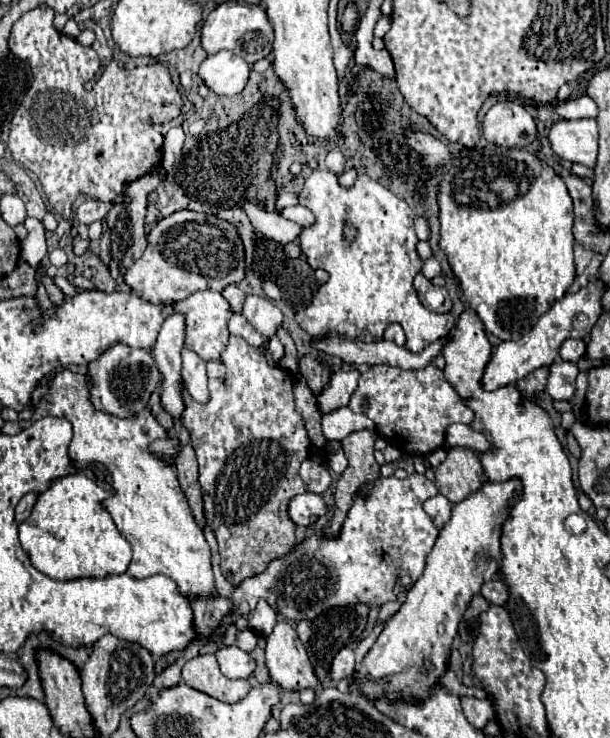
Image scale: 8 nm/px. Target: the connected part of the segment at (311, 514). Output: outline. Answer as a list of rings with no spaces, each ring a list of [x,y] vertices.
[[[300,493],[292,497],[290,507],[288,507],[288,515],[298,527],[314,525],[314,521],[320,515],[324,515],[324,511],[326,511],[326,503],[316,493]]]

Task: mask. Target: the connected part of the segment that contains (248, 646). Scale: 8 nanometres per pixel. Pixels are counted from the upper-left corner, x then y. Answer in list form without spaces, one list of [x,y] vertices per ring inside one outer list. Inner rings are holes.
[[[246,629],[246,631],[240,631],[240,633],[238,633],[236,645],[238,645],[242,651],[248,651],[248,653],[250,653],[250,651],[256,647],[256,643],[258,643],[258,637],[256,637],[254,631]]]

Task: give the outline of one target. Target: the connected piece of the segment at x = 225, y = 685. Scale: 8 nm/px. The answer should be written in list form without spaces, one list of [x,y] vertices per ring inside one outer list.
[[[202,655],[190,659],[182,667],[182,679],[192,689],[198,689],[202,693],[208,693],[210,697],[224,701],[224,703],[236,703],[252,689],[248,679],[232,681],[220,673],[220,667],[216,663],[214,655]]]

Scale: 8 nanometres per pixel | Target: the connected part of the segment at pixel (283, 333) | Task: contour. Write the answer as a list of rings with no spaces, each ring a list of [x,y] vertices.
[[[282,327],[276,335],[278,335],[278,339],[282,341],[284,351],[286,351],[284,357],[278,361],[278,365],[280,365],[282,369],[286,369],[288,373],[296,373],[296,371],[298,371],[298,355],[296,355],[296,345],[294,345],[290,333]]]

